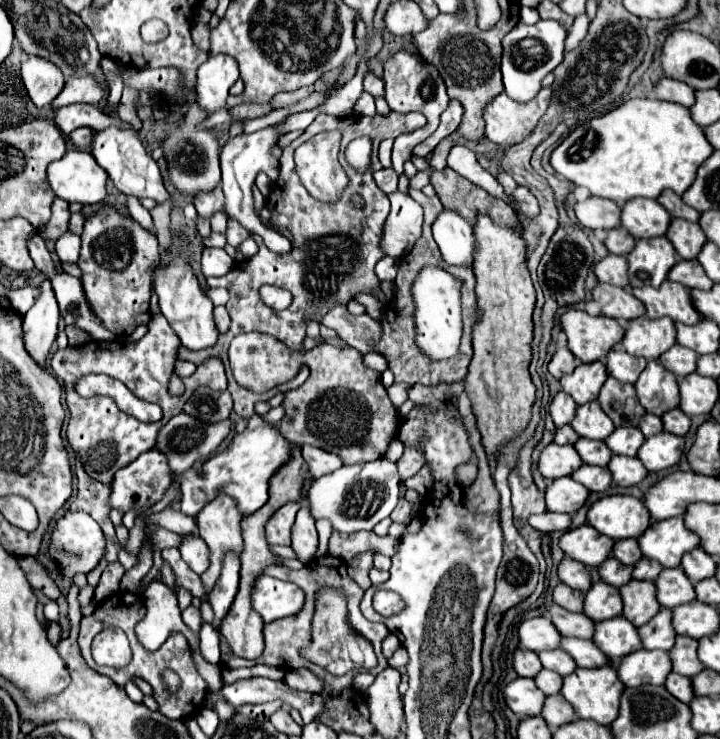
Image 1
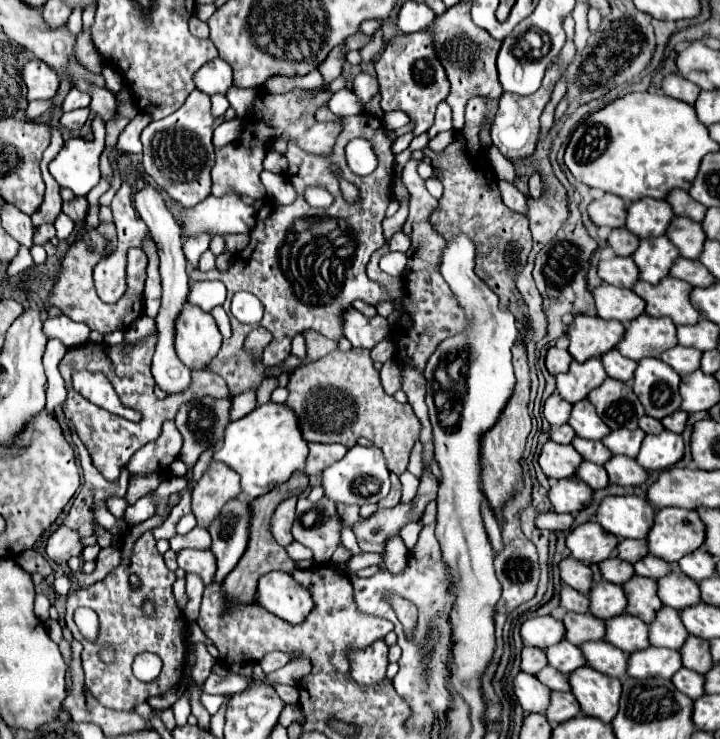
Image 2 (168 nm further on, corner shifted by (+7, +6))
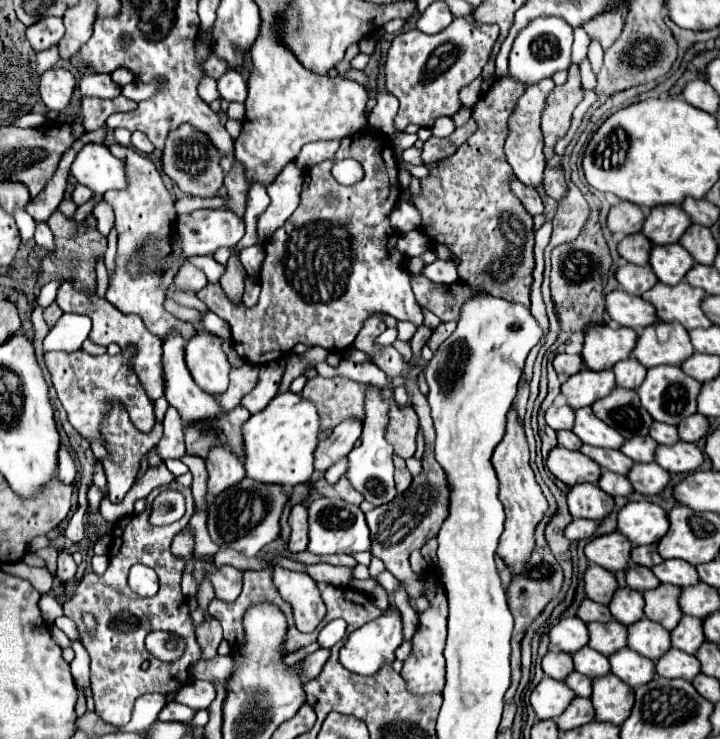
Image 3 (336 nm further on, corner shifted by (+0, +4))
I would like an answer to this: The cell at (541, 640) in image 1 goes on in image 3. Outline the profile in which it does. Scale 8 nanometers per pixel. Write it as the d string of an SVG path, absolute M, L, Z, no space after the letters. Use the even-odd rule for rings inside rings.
M577 616L573 618L561 618L551 630L549 630L549 644L561 652L577 652L583 648L589 640L587 626Z

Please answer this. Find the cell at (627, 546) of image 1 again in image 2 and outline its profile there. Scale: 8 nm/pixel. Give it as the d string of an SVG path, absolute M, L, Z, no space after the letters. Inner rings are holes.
M620 540L618 544L618 558L634 564L640 558L648 554L648 542L646 540Z

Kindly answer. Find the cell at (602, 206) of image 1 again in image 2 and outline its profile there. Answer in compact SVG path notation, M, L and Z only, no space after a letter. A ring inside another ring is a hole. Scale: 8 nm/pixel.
M604 194L604 198L594 200L588 206L588 214L596 226L620 228L626 224L626 208L628 208L628 204L620 196Z

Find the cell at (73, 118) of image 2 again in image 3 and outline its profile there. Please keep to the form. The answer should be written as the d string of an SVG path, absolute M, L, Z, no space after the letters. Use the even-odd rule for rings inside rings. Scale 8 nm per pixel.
M117 96L111 100L101 98L83 98L81 114L83 114L83 128L85 130L99 130L105 126L105 120L113 112L131 112L137 108L137 102L127 100L125 96Z

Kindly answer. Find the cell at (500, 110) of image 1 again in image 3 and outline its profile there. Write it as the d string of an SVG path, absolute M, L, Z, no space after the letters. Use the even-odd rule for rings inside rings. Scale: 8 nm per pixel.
M545 78L537 82L537 86L529 86L525 94L517 100L513 114L509 116L509 134L505 138L505 156L511 164L515 176L527 186L539 186L543 180L545 170L545 156L543 156L543 132L541 132L541 114L547 104L547 96L553 90L553 80Z

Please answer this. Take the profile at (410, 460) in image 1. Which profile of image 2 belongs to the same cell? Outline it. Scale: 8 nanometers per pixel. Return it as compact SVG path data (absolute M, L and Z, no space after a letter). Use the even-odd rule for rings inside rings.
M352 348L350 352L334 350L316 362L304 364L292 372L288 390L290 390L290 396L286 404L298 414L300 430L306 442L328 442L328 444L340 442L350 448L356 444L360 436L364 436L372 440L380 450L384 450L390 472L400 476L406 470L410 450L420 434L420 420L414 416L414 410L410 404L398 404L392 396L384 392L380 376L374 370L374 364L370 358L370 350L364 350L364 348Z

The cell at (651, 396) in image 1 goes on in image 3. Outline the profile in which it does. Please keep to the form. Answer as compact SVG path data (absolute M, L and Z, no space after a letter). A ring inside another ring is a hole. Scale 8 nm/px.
M653 366L647 370L647 378L643 380L637 394L641 398L641 406L653 416L653 420L665 424L677 424L681 418L687 418L689 414L697 412L699 388L701 382L685 376L685 372L679 366Z

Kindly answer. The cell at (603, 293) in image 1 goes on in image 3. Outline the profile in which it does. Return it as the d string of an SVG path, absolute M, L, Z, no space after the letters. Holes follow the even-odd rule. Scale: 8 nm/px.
M613 290L605 296L605 300L607 300L607 314L619 326L645 328L657 322L653 304L643 300L641 296L633 296L625 290Z

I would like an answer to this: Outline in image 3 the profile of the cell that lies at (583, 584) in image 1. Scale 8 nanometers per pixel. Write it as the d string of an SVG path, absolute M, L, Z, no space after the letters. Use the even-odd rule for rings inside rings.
M589 564L585 570L585 594L587 598L599 602L599 604L609 604L615 588L617 588L617 580L613 576L613 572L603 570L597 564Z

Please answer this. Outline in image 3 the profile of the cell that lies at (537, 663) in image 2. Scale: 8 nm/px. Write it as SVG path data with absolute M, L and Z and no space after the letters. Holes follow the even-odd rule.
M549 650L549 652L543 656L543 660L541 660L541 668L543 668L545 676L555 678L555 680L563 680L569 672L573 672L571 654L557 652L557 650Z

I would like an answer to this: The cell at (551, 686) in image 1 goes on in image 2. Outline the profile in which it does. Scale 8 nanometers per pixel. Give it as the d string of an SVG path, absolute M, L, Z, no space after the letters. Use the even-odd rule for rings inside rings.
M546 666L546 668L544 668L544 670L540 670L536 676L538 676L538 680L540 680L540 682L544 682L546 686L550 686L552 690L570 692L570 680L568 680L568 676L566 676L566 674L562 674L562 672L558 672L556 668Z

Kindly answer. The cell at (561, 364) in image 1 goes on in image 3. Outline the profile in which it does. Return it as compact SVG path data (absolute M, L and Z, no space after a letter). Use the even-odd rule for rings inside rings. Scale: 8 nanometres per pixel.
M561 352L561 354L557 354L555 360L553 360L553 368L555 368L555 372L559 374L561 380L567 380L569 376L577 374L577 372L583 368L583 358Z

